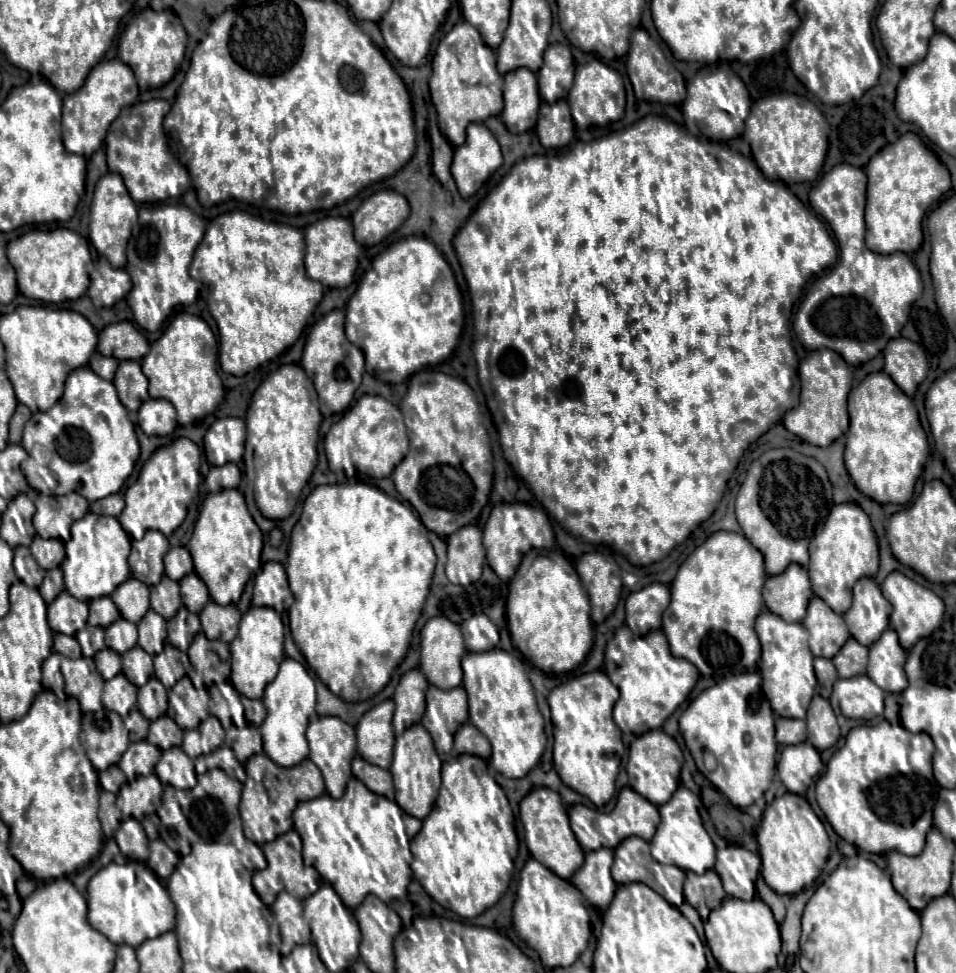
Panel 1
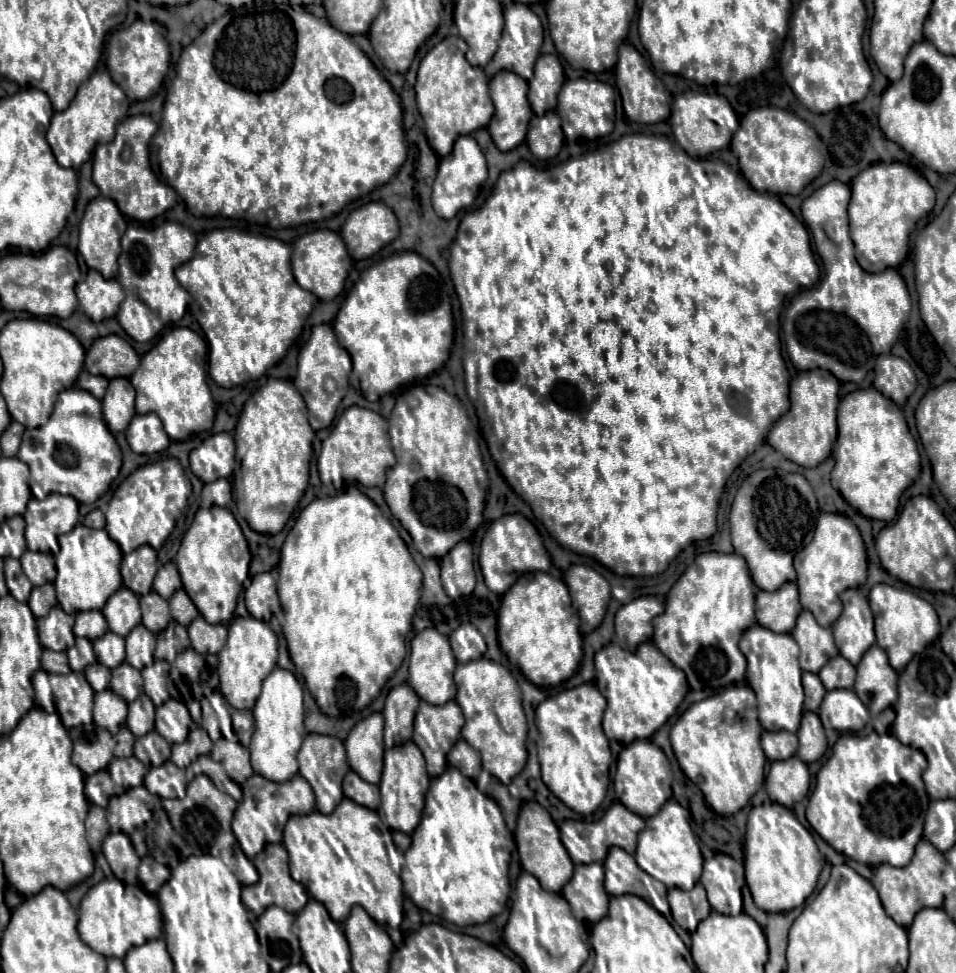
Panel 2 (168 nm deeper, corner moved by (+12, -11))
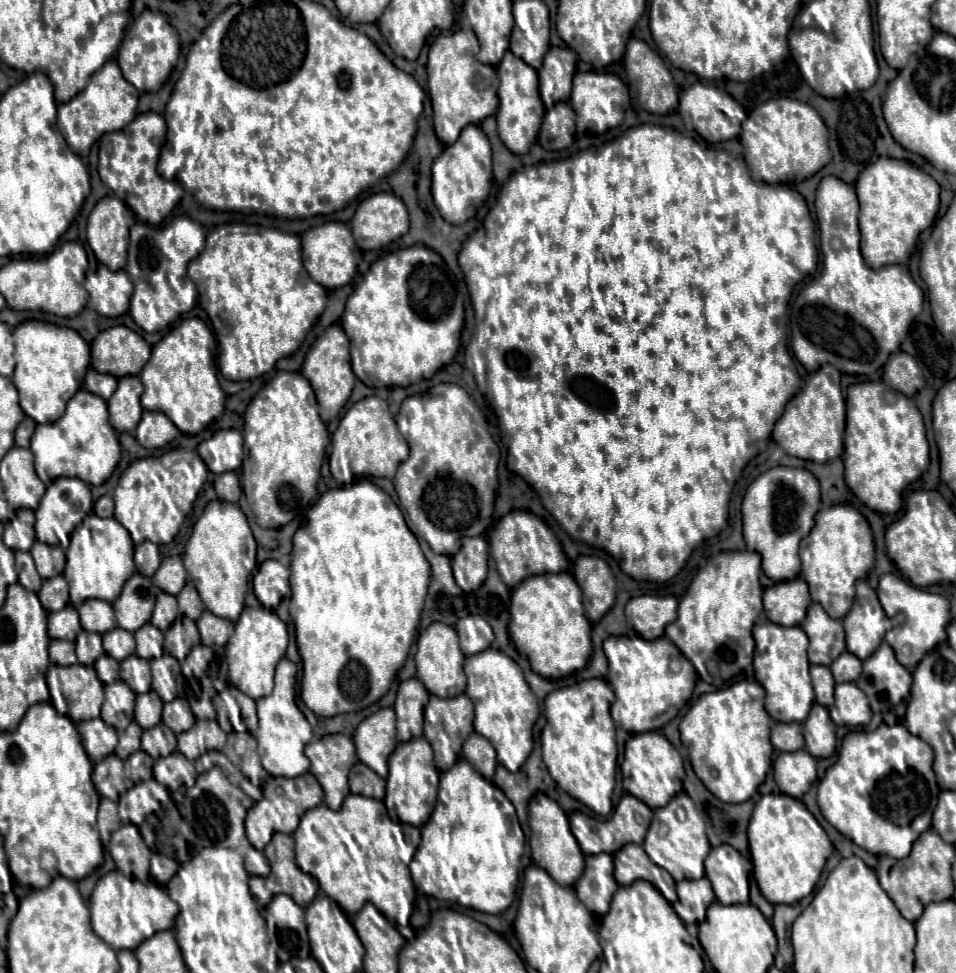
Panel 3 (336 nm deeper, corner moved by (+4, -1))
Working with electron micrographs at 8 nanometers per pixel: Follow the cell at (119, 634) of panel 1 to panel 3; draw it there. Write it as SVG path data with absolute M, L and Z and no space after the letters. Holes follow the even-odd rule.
M115 628L103 634L103 648L111 658L121 662L123 658L135 654L135 638L131 632L123 628Z

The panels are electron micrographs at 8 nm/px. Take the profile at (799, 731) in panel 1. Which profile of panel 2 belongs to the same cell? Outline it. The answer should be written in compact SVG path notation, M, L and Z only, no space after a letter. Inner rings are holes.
M763 732L763 752L769 760L787 760L797 752L797 736L793 732Z

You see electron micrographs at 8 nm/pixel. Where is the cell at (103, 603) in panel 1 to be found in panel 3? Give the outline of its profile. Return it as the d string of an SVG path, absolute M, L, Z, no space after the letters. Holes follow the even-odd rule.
M91 598L91 600L83 602L83 604L77 608L77 612L79 612L79 616L81 616L81 626L83 626L87 632L103 634L103 632L115 628L115 614L113 614L113 608L111 608L109 602Z

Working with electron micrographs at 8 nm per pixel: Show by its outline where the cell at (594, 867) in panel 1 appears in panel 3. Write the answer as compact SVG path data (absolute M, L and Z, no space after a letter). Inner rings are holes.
M585 856L585 872L575 884L575 892L585 908L597 916L605 916L619 884L613 878L613 856Z

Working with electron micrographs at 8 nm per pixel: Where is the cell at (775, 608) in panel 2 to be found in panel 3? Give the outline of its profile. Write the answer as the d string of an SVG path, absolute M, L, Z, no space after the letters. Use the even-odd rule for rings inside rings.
M795 578L791 582L777 582L763 594L763 606L767 618L781 626L801 624L809 604L811 598L803 578Z

